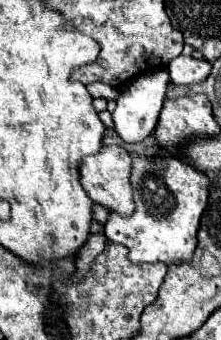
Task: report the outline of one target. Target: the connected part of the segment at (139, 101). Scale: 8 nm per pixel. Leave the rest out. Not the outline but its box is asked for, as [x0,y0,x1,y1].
[112,68,170,142]

